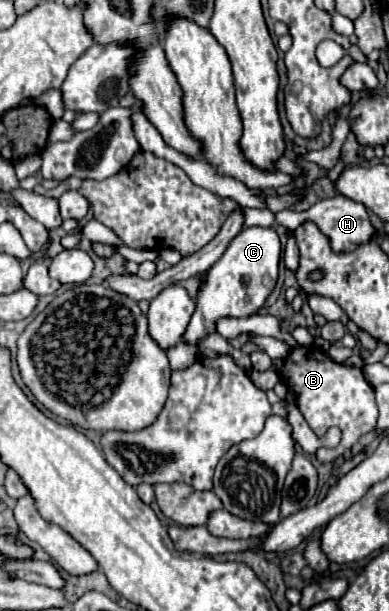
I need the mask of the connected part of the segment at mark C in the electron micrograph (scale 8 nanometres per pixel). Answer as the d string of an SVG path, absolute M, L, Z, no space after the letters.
M252 226L242 230L226 248L222 258L206 272L206 280L196 296L196 312L182 336L186 344L198 344L204 334L216 332L220 318L248 318L256 314L272 294L278 278L280 240L274 228Z

